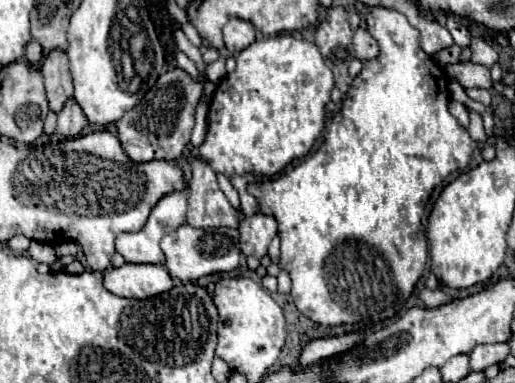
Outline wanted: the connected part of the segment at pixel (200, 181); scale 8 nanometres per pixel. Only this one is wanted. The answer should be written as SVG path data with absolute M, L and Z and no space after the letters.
M201 160L191 164L191 198L187 224L193 228L217 228L237 226L237 212L221 192L215 172Z

